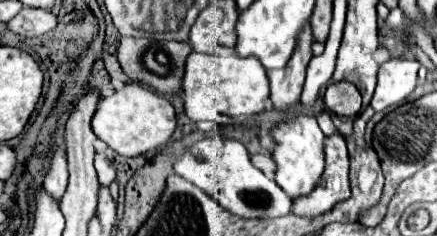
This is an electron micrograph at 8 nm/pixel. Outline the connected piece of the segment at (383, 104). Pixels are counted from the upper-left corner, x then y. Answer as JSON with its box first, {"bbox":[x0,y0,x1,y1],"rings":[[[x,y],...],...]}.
{"bbox":[372,59,420,111],"rings":[[[390,59],[378,67],[378,85],[372,97],[372,107],[382,111],[398,101],[404,101],[416,87],[420,63],[416,59]]]}

